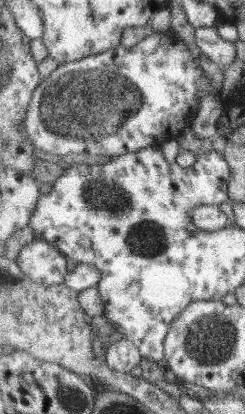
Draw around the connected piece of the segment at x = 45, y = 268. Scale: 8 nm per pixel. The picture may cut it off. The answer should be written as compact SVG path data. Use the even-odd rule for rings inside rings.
M40 238L26 244L16 262L25 275L46 285L65 284L65 275L72 268L70 259L59 248Z

